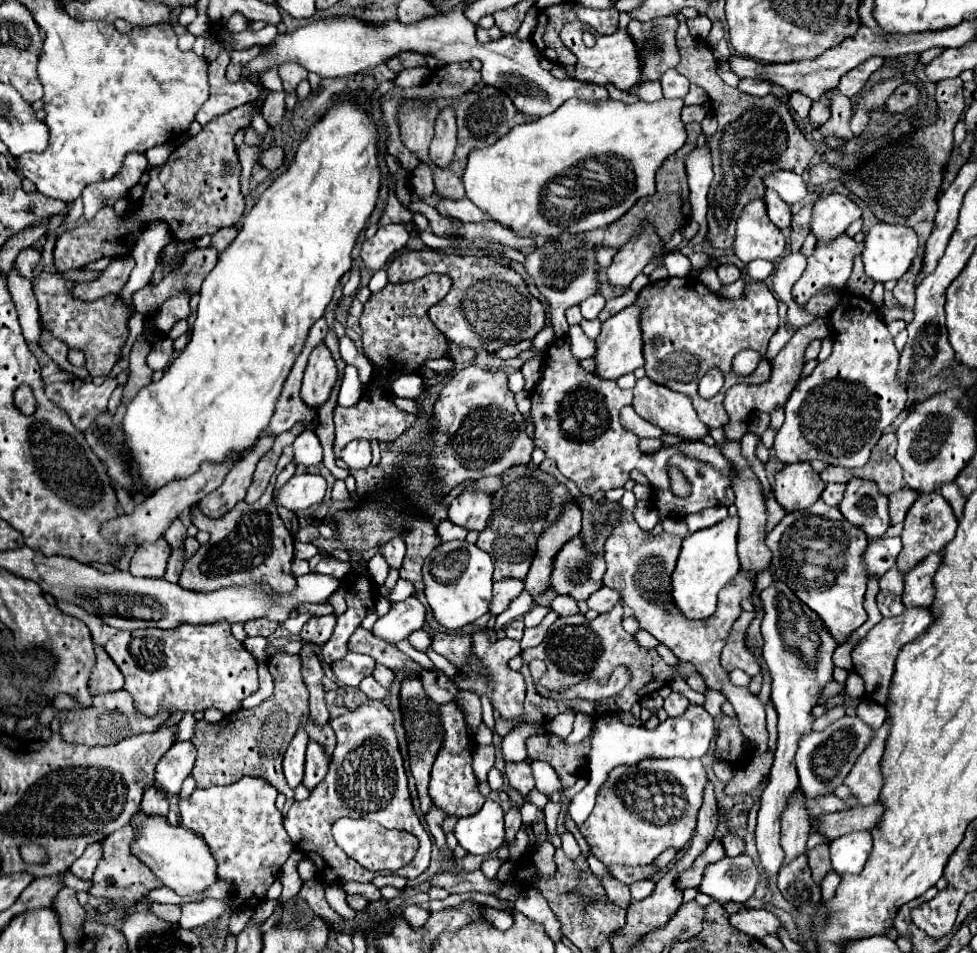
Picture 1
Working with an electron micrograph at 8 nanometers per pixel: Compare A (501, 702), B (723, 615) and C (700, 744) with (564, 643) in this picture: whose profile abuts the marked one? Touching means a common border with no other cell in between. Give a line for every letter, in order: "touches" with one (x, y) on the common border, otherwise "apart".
A: touches (525, 692)
B: touches (690, 663)
C: touches (605, 713)

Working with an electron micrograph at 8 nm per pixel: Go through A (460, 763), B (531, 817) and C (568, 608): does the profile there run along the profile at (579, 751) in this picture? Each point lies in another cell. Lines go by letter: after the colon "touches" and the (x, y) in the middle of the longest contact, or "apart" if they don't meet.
A: apart
B: apart
C: apart

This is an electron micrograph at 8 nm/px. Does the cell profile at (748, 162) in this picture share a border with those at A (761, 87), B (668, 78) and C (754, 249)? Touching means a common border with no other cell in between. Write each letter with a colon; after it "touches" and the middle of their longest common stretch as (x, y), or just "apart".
A: touches (751, 94)
B: touches (683, 75)
C: touches (738, 218)

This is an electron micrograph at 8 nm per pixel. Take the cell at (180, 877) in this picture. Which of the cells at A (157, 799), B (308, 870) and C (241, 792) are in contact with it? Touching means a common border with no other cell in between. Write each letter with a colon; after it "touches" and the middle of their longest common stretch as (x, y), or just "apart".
A: touches (152, 816)
B: apart
C: touches (207, 846)

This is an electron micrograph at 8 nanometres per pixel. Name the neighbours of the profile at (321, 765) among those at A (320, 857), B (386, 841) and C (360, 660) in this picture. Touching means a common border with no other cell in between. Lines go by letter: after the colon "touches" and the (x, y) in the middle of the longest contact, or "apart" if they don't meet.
A: touches (324, 776)
B: apart
C: apart

